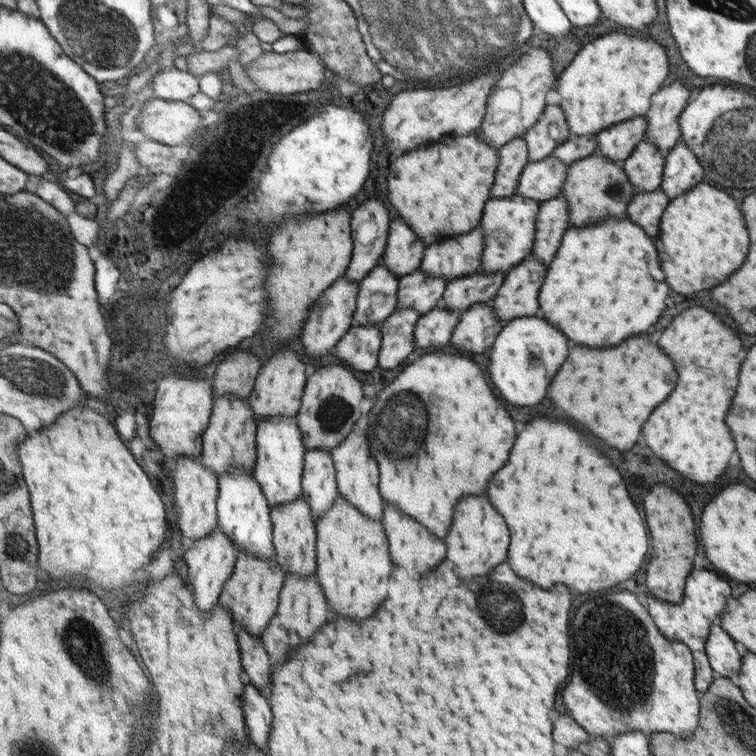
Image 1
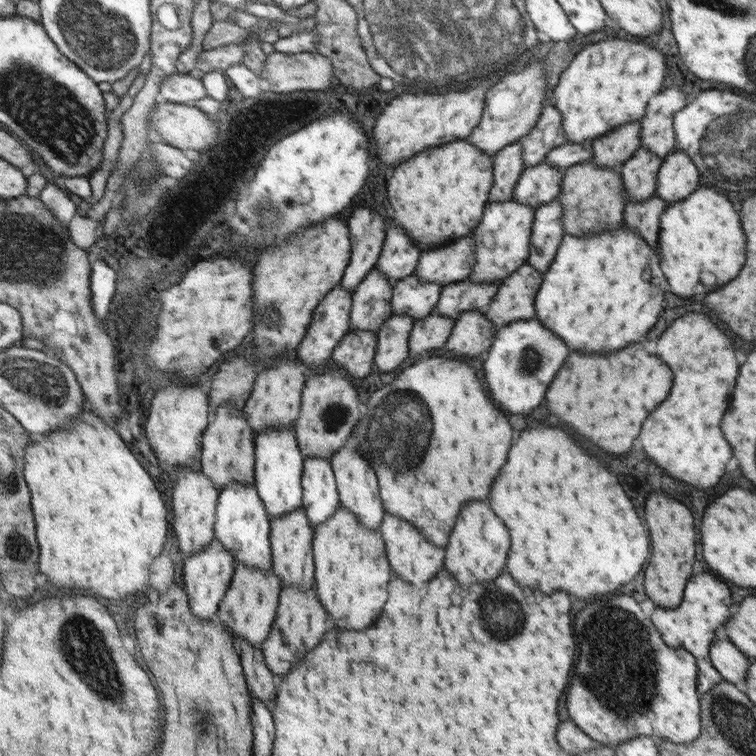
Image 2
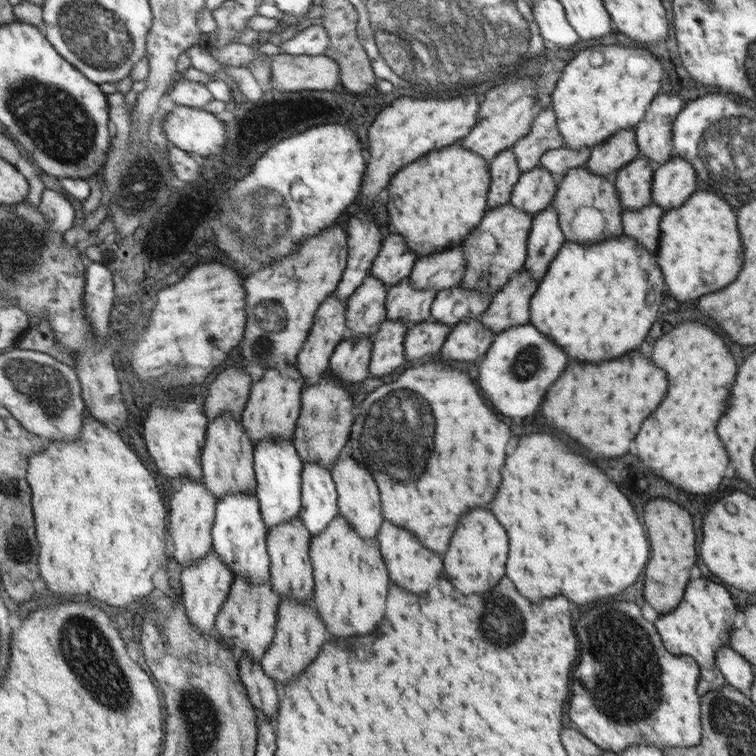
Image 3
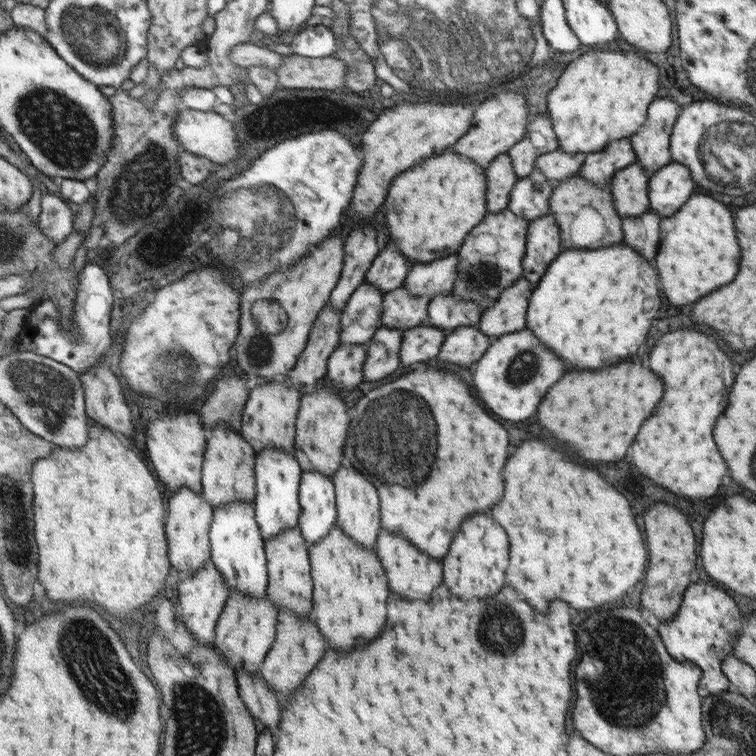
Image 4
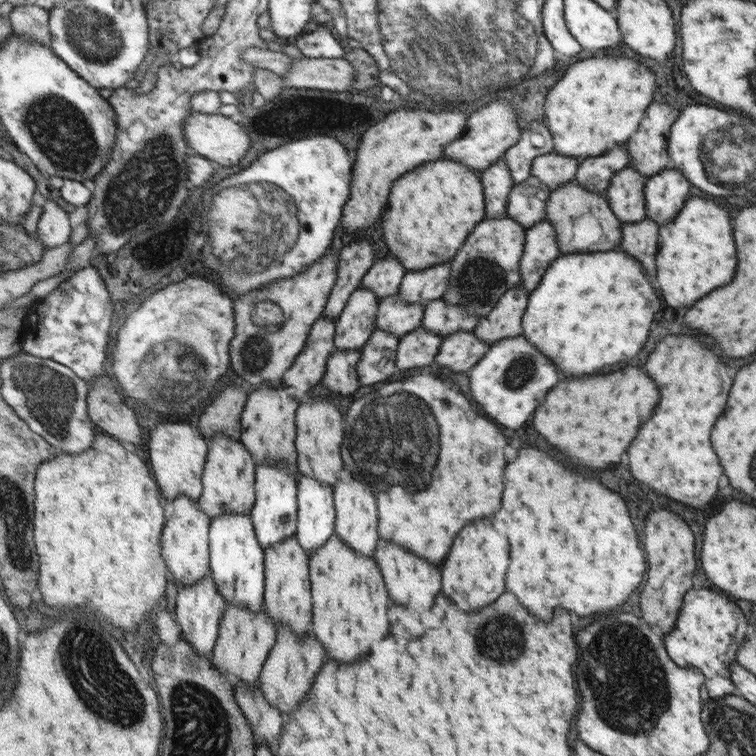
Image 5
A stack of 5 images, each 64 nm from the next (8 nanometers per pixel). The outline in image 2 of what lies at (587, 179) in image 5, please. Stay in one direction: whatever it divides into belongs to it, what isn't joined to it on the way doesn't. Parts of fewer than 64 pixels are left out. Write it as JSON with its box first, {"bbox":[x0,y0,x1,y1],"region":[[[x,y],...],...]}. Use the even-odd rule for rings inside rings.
{"bbox":[593,120,641,168],"region":[[[640,120],[616,126],[614,130],[606,132],[604,136],[594,139],[593,160],[598,168],[619,168],[641,146]]]}

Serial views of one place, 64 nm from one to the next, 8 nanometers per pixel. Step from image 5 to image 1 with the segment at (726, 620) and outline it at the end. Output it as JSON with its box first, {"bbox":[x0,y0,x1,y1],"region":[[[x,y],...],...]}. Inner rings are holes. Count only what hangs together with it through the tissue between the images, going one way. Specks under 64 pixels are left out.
{"bbox":[646,564,730,693],"region":[[[699,564],[696,568],[696,574],[692,574],[692,578],[688,578],[688,594],[683,594],[682,602],[674,604],[674,602],[658,600],[650,592],[646,596],[651,617],[664,636],[670,642],[684,642],[691,649],[691,653],[696,654],[696,658],[700,659],[700,678],[696,678],[696,682],[700,682],[700,692],[706,693],[712,682],[715,682],[716,677],[720,675],[716,674],[710,666],[706,654],[706,640],[710,636],[710,626],[714,623],[720,623],[720,618],[726,612],[728,596],[730,596],[728,582],[720,580],[710,570],[704,570],[704,568],[700,570]]]}

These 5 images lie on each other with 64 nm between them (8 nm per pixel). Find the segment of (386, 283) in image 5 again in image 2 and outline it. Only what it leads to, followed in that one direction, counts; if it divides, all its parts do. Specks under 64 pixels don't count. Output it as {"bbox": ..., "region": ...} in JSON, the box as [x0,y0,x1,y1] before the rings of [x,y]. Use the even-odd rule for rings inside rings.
{"bbox":[376,226,422,282],"region":[[[392,226],[386,230],[386,240],[376,262],[376,270],[390,282],[398,282],[411,276],[418,265],[422,250],[404,232],[404,228]]]}

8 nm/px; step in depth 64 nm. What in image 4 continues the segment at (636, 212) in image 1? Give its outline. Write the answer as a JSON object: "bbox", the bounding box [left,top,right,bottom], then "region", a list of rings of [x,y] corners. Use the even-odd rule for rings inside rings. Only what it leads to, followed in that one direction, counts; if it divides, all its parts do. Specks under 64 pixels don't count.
{"bbox":[624,209,661,266],"region":[[[649,209],[638,218],[624,218],[624,244],[634,248],[640,256],[648,260],[650,266],[656,262],[656,250],[660,240],[661,217]]]}

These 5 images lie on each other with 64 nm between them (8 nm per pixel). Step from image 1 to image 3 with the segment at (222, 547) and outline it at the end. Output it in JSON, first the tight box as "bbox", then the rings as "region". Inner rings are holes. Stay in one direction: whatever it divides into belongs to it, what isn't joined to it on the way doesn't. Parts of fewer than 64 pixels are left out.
{"bbox":[181,550,237,634],"region":[[[215,550],[210,552],[204,560],[192,564],[190,568],[184,568],[181,584],[183,585],[188,616],[202,634],[219,634],[217,628],[219,614],[230,597],[236,576],[237,574],[230,570],[230,566],[222,560],[222,556]]]}

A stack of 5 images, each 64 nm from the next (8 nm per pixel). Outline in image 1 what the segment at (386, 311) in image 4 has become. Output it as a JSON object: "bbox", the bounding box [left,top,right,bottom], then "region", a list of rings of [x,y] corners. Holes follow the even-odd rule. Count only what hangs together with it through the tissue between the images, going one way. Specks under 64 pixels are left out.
{"bbox":[397,268,448,315],"region":[[[420,268],[398,278],[397,308],[410,308],[424,315],[441,304],[448,281],[428,277]]]}

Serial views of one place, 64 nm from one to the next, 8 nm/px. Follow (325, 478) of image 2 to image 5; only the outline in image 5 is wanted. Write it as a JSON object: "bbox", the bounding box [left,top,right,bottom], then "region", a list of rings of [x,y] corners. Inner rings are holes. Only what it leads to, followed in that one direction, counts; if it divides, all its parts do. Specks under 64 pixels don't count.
{"bbox":[298,476,338,554],"region":[[[303,476],[299,490],[300,516],[298,540],[308,554],[316,554],[337,534],[338,510],[335,488]]]}

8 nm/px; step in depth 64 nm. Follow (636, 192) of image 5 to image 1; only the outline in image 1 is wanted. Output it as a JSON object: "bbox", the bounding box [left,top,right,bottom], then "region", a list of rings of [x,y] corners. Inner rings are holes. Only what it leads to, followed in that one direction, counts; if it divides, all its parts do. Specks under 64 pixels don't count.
{"bbox":[622,138,666,194],"region":[[[646,138],[642,139],[630,153],[630,156],[622,162],[632,186],[636,186],[637,194],[654,192],[663,184],[666,164],[666,152],[658,150]]]}

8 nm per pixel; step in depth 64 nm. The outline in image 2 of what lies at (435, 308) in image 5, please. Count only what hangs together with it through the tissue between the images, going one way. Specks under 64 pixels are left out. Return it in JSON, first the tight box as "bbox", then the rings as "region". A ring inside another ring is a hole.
{"bbox":[436,280,500,321],"region":[[[468,280],[454,282],[441,288],[436,310],[440,316],[456,321],[462,313],[470,310],[485,311],[496,295],[500,284],[484,284]]]}

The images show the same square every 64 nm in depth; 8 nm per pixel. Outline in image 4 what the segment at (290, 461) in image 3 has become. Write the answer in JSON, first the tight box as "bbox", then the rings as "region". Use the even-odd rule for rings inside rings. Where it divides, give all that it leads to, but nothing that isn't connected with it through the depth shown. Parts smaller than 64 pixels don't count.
{"bbox":[257,450,304,542],"region":[[[264,450],[257,456],[257,516],[264,530],[266,542],[280,536],[286,530],[298,528],[303,513],[301,492],[304,468],[296,452],[286,450]]]}

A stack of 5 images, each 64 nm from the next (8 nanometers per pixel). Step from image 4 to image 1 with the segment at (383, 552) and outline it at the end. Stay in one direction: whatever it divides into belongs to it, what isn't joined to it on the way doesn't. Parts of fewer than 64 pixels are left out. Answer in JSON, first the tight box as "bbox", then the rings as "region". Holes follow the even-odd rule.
{"bbox":[384,502,446,576],"region":[[[388,502],[388,506],[384,510],[384,532],[388,536],[388,548],[390,548],[390,558],[396,566],[406,568],[408,574],[412,576],[426,576],[430,570],[434,570],[446,556],[446,546],[444,542],[440,542],[436,536],[432,536],[424,526],[420,526],[416,520],[408,518],[406,514],[402,514],[400,510],[392,508],[394,504]]]}

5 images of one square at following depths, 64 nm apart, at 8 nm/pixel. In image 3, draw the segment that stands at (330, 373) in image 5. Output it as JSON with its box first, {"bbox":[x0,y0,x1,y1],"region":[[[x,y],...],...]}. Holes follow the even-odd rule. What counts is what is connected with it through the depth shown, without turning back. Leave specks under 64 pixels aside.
{"bbox":[332,338,372,382],"region":[[[346,338],[332,357],[333,373],[344,382],[369,382],[371,352],[372,338]]]}

